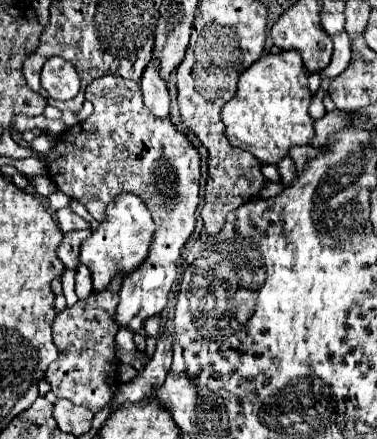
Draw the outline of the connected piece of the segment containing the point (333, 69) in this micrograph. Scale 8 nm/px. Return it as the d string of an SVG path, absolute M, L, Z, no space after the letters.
M346 32L336 34L332 40L334 40L334 54L332 54L332 62L328 64L328 68L324 68L320 74L322 80L338 76L340 72L346 70L346 66L350 62L350 38L348 38L348 34Z

